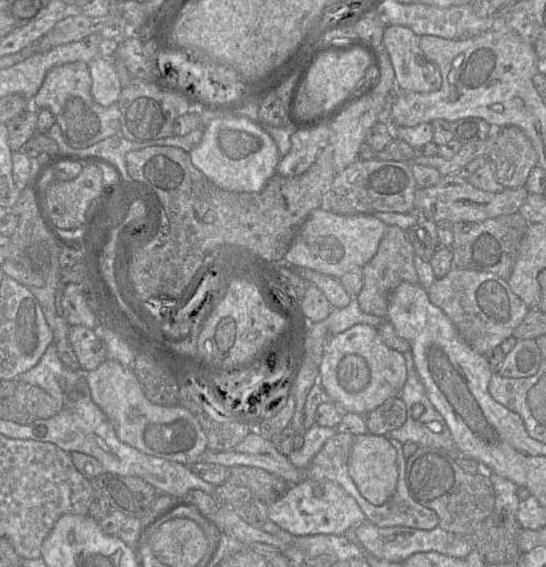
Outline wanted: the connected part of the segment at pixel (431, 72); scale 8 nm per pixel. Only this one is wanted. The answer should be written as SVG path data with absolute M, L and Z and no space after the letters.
M387 25L383 47L389 53L394 71L396 89L428 93L442 85L438 65L429 60L420 47L420 36L403 25Z

